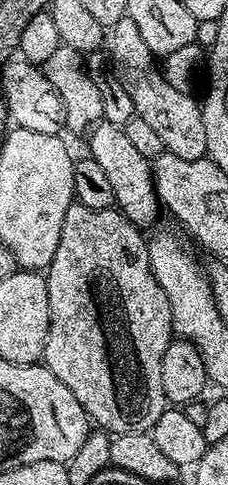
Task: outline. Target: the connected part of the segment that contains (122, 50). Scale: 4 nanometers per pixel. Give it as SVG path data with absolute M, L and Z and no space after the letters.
M131 18L117 20L109 28L105 38L105 49L111 56L111 64L115 74L121 80L125 92L133 99L133 108L138 118L145 120L161 136L164 151L173 156L181 156L181 160L197 160L207 152L205 144L205 124L203 111L198 101L194 102L191 94L177 92L177 88L165 80L156 55L152 54L149 44L141 37L137 24Z

